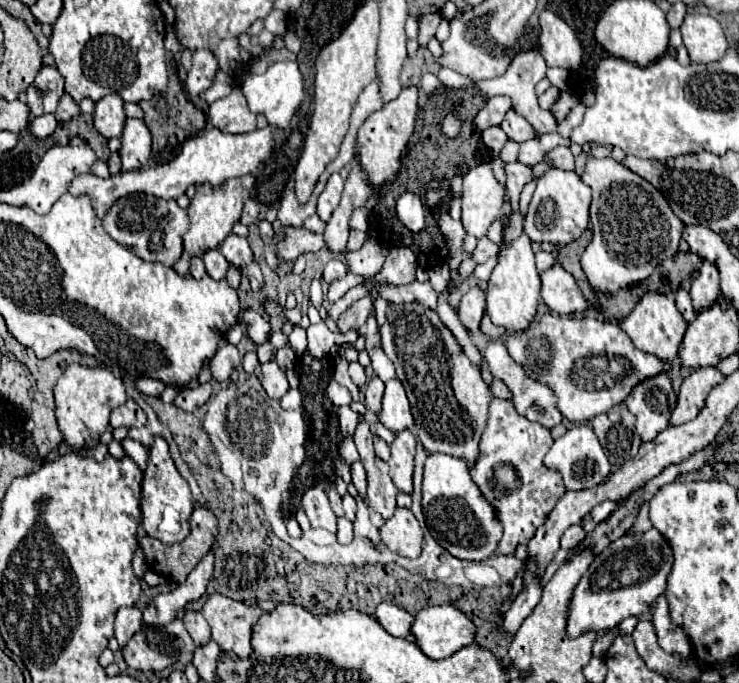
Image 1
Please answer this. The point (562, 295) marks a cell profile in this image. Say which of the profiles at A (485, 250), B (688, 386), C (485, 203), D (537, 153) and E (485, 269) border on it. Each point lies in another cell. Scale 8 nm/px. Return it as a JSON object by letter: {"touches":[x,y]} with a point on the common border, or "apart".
{"A":"apart","B":"apart","C":"apart","D":"apart","E":"apart"}

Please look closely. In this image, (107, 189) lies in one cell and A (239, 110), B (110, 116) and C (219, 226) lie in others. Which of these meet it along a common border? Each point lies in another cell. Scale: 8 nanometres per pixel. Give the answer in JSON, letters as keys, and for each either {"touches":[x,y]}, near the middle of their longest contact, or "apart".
{"A":{"touches":[233,133]},"B":"apart","C":{"touches":[218,185]}}

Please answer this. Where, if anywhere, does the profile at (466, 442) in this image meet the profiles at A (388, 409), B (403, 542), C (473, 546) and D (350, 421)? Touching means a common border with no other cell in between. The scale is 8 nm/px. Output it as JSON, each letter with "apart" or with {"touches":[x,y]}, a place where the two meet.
{"A":{"touches":[408,401]},"B":"apart","C":{"touches":[453,456]},"D":"apart"}

